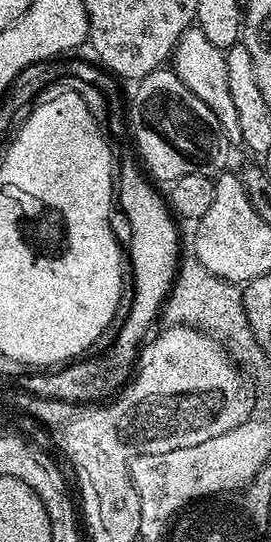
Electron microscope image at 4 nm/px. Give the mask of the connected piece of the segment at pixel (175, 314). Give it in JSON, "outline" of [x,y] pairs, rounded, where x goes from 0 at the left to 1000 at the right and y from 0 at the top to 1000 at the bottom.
{"outline":[[[697,474],[686,485],[679,480],[653,513],[638,517],[638,535],[609,554],[601,581],[605,587],[624,587],[627,598],[734,603],[745,611],[768,611],[775,618],[834,629],[841,646],[863,657],[919,655],[941,648],[893,531],[878,524],[793,511],[720,474]]]}

